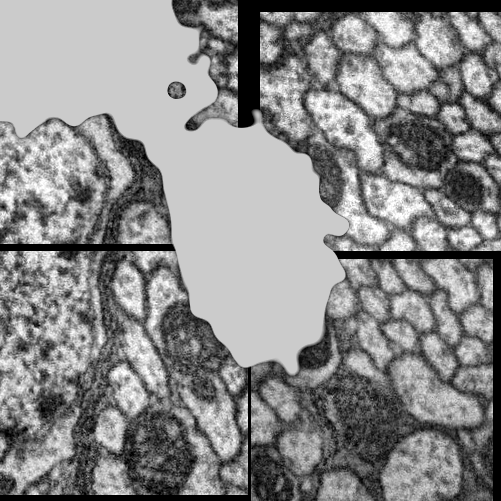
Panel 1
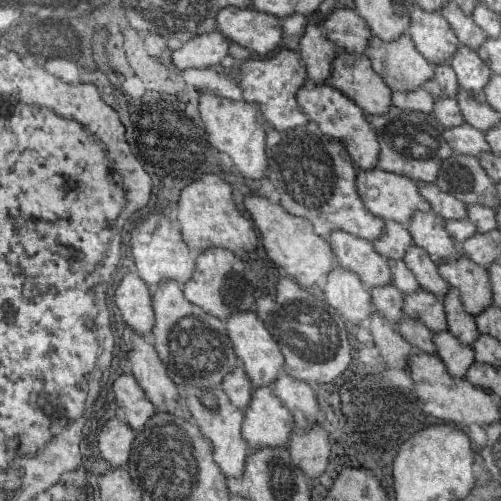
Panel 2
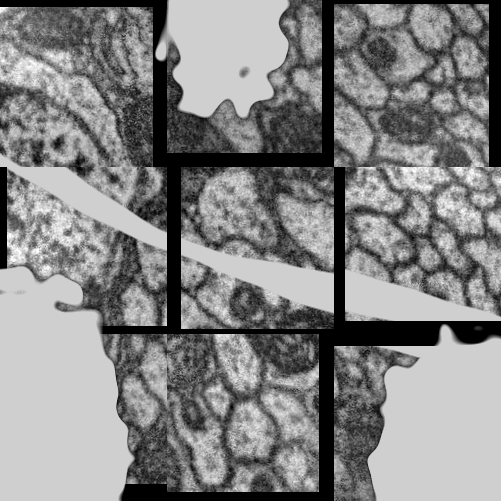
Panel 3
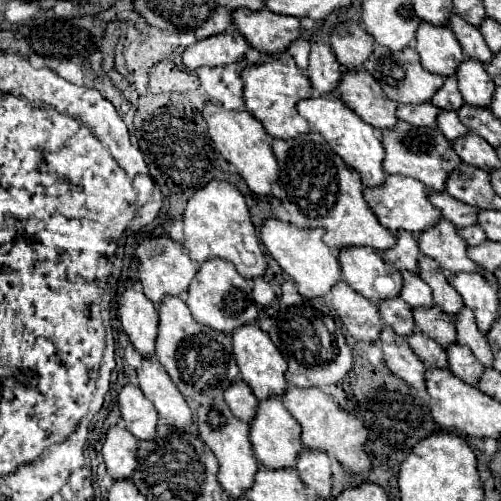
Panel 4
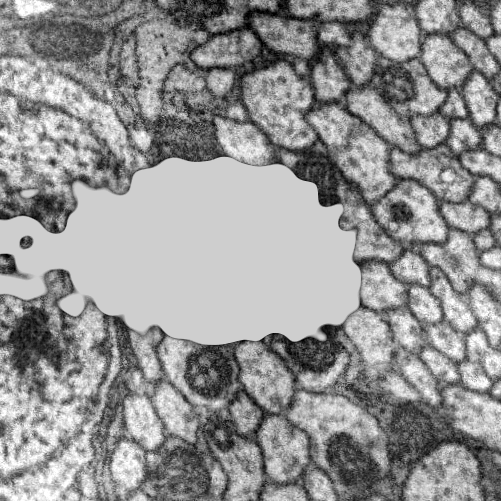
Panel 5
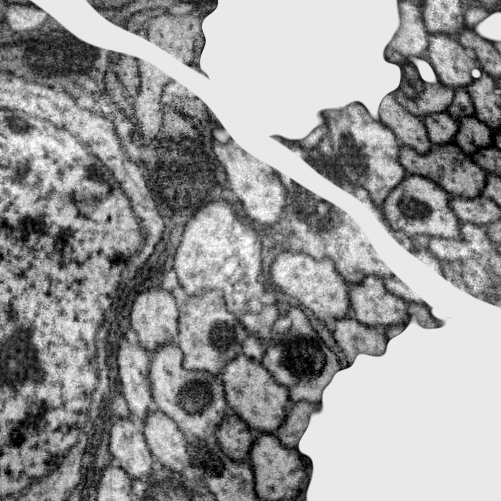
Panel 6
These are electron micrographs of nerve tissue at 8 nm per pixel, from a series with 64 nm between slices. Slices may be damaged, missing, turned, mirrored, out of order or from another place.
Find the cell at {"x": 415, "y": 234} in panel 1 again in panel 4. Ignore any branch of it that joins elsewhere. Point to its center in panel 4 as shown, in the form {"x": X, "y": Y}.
{"x": 440, "y": 242}

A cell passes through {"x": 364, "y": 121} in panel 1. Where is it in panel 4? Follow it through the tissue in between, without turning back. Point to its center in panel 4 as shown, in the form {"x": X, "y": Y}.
{"x": 358, "y": 143}

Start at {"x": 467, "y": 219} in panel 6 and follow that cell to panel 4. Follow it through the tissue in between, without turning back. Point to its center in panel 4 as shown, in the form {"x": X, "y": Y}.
{"x": 461, "y": 215}

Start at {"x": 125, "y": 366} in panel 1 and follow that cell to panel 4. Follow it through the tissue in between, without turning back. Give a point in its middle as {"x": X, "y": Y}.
{"x": 137, "y": 411}

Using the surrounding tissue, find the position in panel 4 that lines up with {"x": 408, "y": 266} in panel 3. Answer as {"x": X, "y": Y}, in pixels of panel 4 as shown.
{"x": 391, "y": 296}

